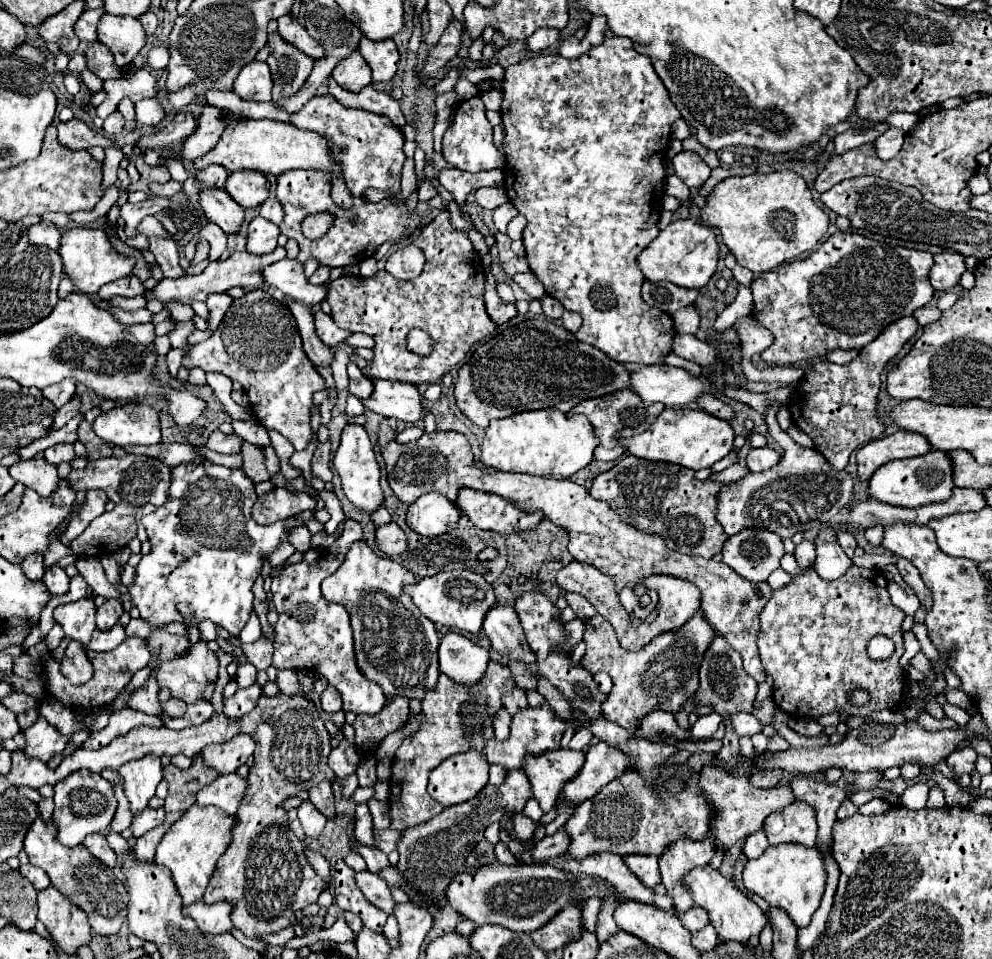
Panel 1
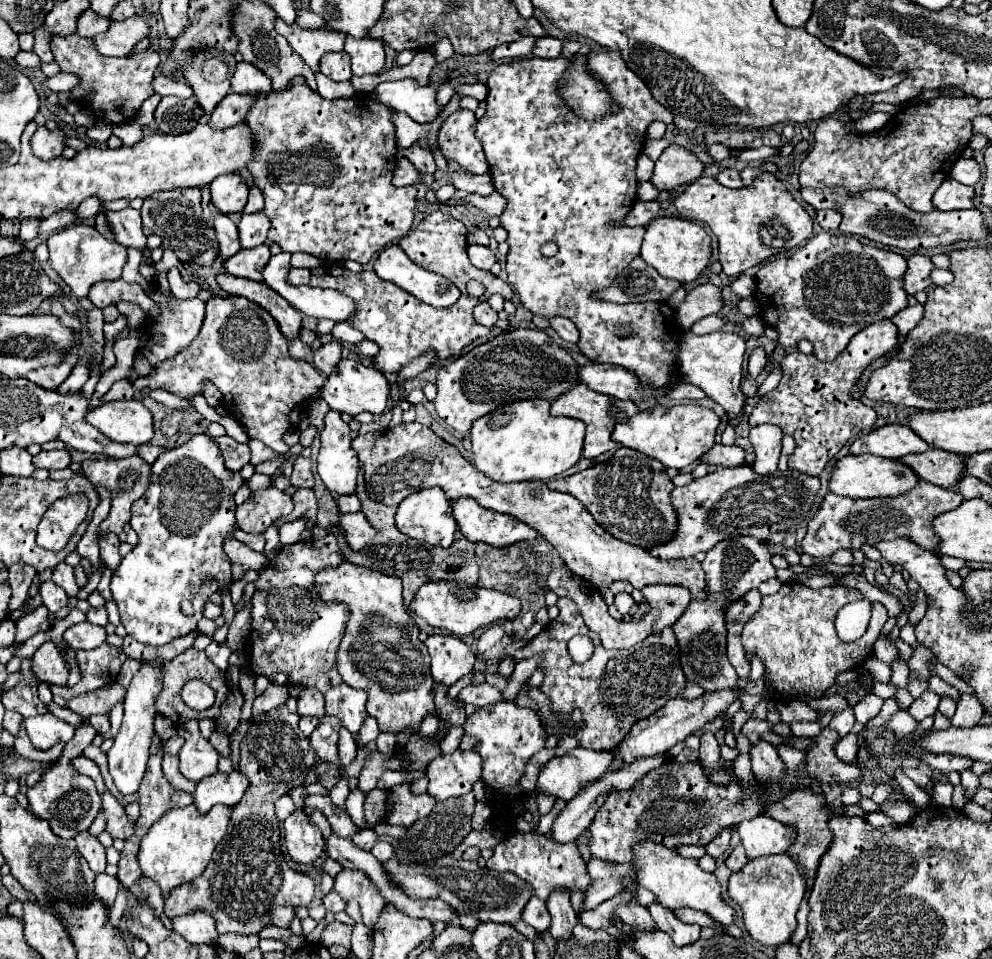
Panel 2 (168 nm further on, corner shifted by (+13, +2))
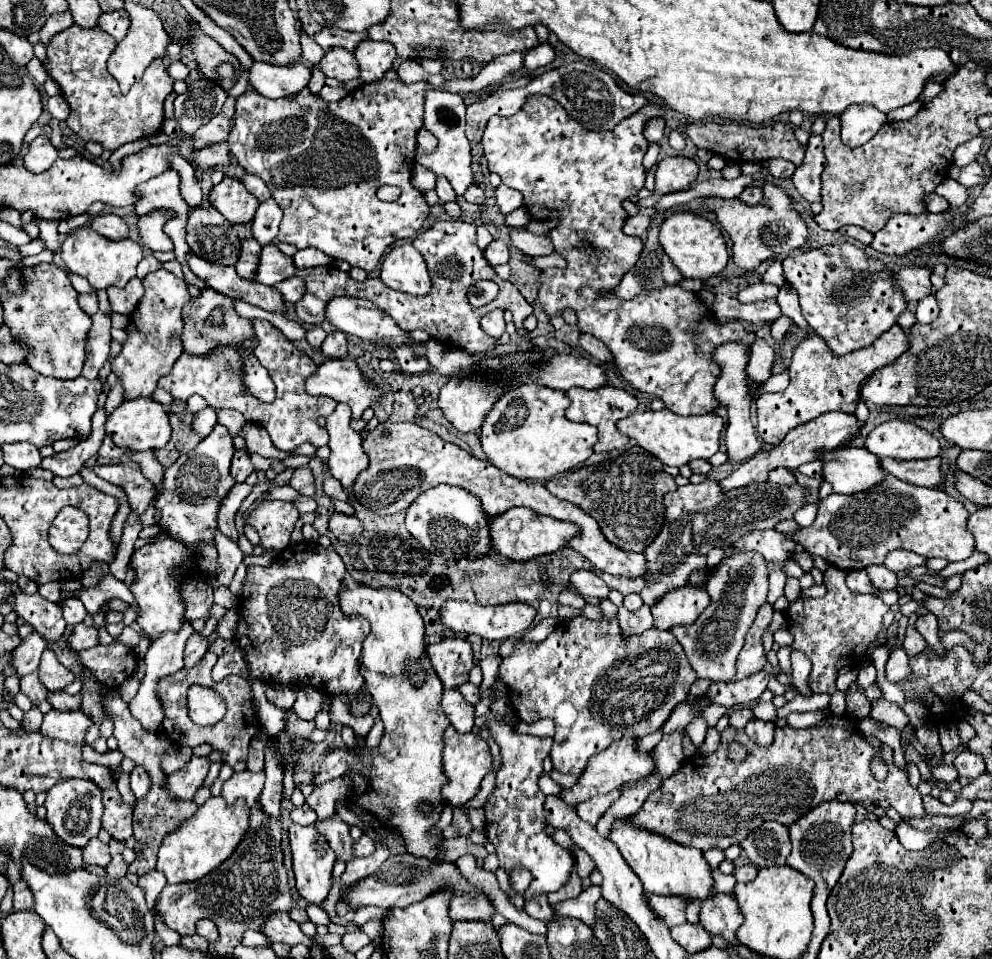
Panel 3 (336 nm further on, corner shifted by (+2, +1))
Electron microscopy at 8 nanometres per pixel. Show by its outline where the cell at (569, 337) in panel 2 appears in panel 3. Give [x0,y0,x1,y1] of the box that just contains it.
[579,333,613,363]

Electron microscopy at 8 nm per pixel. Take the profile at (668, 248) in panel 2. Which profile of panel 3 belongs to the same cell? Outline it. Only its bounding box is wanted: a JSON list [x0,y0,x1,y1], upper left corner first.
[659,213,729,281]

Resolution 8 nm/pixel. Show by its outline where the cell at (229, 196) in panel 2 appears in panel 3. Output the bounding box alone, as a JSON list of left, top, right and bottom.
[209,177,259,223]

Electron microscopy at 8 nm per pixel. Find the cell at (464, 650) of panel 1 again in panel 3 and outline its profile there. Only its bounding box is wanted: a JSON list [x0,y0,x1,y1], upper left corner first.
[427,639,473,689]

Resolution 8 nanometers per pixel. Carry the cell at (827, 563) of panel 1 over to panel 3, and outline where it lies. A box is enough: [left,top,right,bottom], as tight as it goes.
[791,475,975,571]

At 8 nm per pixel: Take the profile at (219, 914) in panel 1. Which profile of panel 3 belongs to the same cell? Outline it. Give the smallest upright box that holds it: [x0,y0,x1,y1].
[197,919,219,941]

